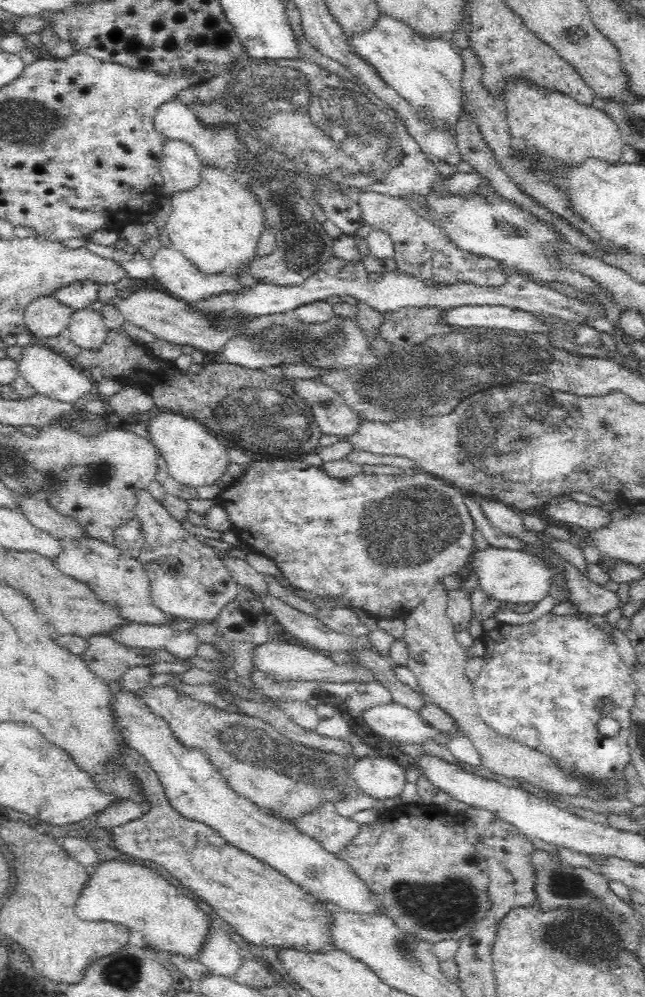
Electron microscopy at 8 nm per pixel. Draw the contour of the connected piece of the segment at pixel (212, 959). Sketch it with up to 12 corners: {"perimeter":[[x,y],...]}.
{"perimeter":[[217,923],[197,960],[210,972],[233,979],[244,958]]}

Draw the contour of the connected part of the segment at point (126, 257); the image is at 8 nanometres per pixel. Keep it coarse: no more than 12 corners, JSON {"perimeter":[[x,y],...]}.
{"perimeter":[[118,243],[87,250],[119,266],[127,277],[153,275],[148,258],[124,252]]}

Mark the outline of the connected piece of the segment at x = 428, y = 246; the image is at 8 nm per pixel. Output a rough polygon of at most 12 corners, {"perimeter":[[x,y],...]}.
{"perimeter":[[365,190],[396,269],[436,283],[501,285],[500,262],[453,246],[406,202]]}

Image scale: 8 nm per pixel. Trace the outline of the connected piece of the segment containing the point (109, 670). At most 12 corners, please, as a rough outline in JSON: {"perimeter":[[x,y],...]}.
{"perimeter":[[112,636],[88,639],[79,656],[110,686],[130,668],[161,661],[149,649]]}

